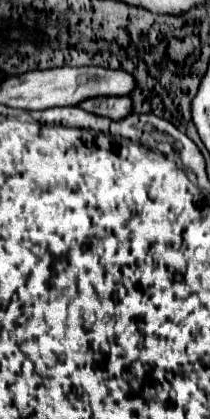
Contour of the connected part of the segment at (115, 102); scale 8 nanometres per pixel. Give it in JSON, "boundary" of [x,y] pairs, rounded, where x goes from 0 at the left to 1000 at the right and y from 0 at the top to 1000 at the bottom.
{"boundary":[[[448,232],[448,236],[410,236],[381,251],[410,255],[410,265],[438,265],[457,274],[495,274],[524,284],[581,284],[590,274],[619,270],[629,241],[619,232]]]}

